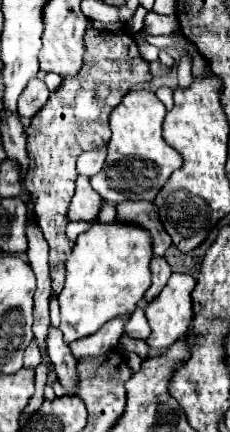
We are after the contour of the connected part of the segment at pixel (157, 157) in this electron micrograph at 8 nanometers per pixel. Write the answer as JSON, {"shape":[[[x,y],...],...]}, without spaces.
{"shape":[[[150,90],[128,92],[120,106],[112,110],[110,128],[112,138],[108,144],[108,158],[102,170],[90,178],[92,188],[112,204],[124,200],[154,200],[156,192],[166,184],[170,174],[180,168],[182,156],[162,138],[162,122],[166,116],[164,104]]]}

